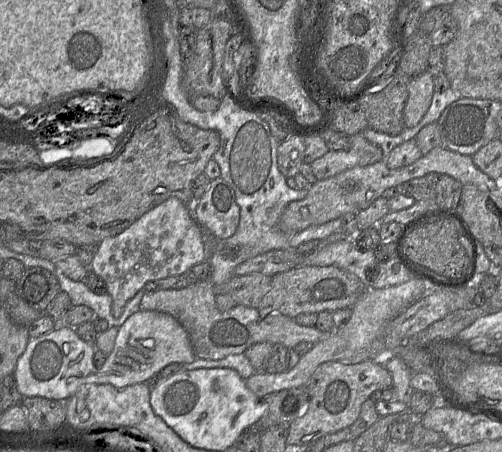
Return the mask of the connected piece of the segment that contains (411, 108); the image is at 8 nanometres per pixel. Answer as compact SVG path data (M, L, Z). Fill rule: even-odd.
M428 71L410 79L404 107L404 123L407 128L415 127L424 117L434 92L434 76Z

